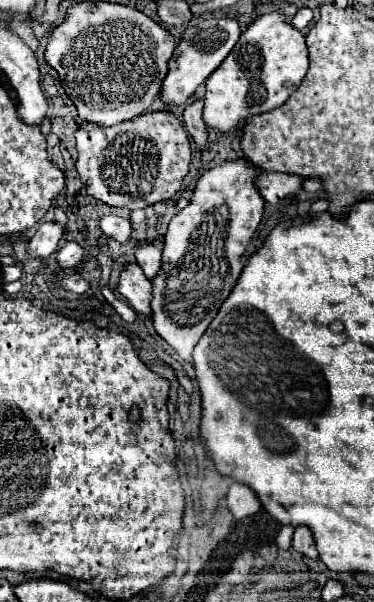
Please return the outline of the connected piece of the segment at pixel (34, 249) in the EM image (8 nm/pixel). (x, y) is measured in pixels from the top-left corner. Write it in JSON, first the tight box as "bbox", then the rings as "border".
{"bbox":[28,221,64,259],"border":[[[46,221],[38,227],[38,231],[34,233],[34,237],[28,241],[28,251],[34,257],[46,259],[48,255],[52,255],[58,249],[58,241],[64,235],[64,227],[56,221]]]}

